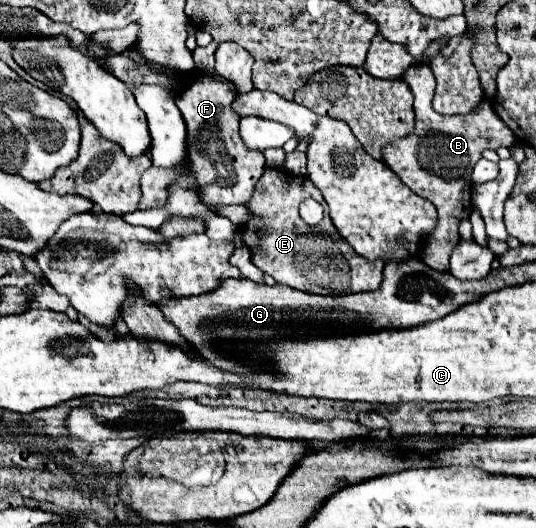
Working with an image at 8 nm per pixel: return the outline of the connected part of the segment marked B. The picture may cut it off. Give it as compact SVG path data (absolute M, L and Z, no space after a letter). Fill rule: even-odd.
M416 64L402 74L414 94L414 132L402 140L390 142L382 150L382 160L404 180L412 192L430 200L438 212L438 224L430 236L426 236L426 256L424 264L436 268L438 272L448 272L448 258L460 240L458 224L470 214L470 196L464 196L464 184L470 186L470 172L480 160L482 150L498 150L511 147L516 138L513 132L498 118L488 100L480 102L478 108L466 116L442 116L432 108L432 94L436 88L434 74L430 66ZM508 140L508 142L506 142Z

